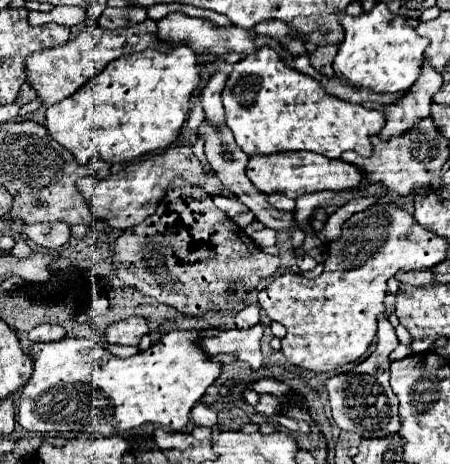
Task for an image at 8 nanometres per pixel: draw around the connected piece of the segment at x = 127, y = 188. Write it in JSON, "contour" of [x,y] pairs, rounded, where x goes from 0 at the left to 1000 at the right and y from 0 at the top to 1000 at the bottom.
{"contour":[[[400,313],[378,317],[364,330],[347,330],[307,347],[284,351],[267,373],[244,377],[236,386],[209,386],[209,381],[182,381],[173,390],[178,416],[191,425],[204,463],[213,472],[231,472],[244,489],[258,494],[289,494],[320,476],[320,468],[338,463],[373,412],[373,399],[387,386],[413,386],[436,403],[449,403],[462,420],[502,420],[502,403],[489,394],[480,373],[458,373],[449,364],[453,356],[440,347],[440,338],[427,330],[427,313]]]}

